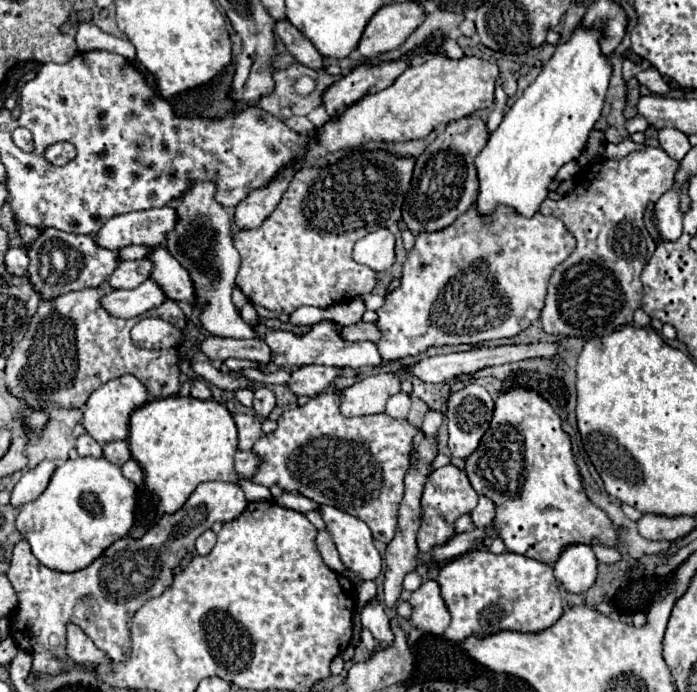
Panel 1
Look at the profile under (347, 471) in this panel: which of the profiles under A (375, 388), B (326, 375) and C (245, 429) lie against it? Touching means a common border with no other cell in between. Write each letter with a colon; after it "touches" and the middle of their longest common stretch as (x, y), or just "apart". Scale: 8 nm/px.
A: touches (354, 415)
B: touches (316, 395)
C: touches (257, 440)

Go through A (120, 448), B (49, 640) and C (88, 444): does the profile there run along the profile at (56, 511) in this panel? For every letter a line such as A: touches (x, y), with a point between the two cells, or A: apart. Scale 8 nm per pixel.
A: touches (111, 462)
B: touches (66, 571)
C: touches (91, 456)

